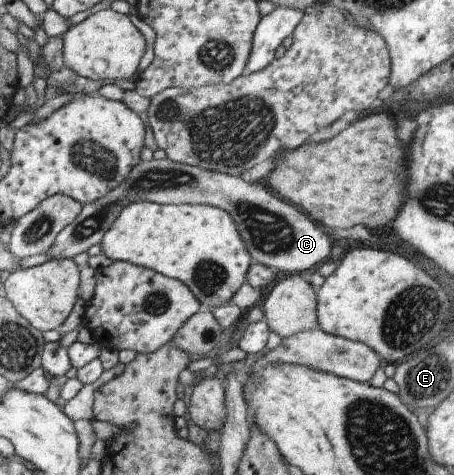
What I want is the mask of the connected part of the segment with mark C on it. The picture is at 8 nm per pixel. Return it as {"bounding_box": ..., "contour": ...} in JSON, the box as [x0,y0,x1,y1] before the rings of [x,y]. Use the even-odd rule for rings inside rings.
{"bounding_box":[48,161,334,274],"contour":[[[139,161],[127,174],[99,199],[82,204],[82,209],[71,223],[64,227],[48,251],[55,259],[72,258],[94,245],[99,245],[104,233],[115,223],[124,207],[137,202],[154,204],[202,204],[226,210],[232,217],[252,263],[264,265],[275,274],[305,274],[327,260],[334,238],[331,233],[312,223],[294,204],[284,203],[266,191],[266,185],[245,182],[214,170],[204,170],[187,164],[169,161]]]}

